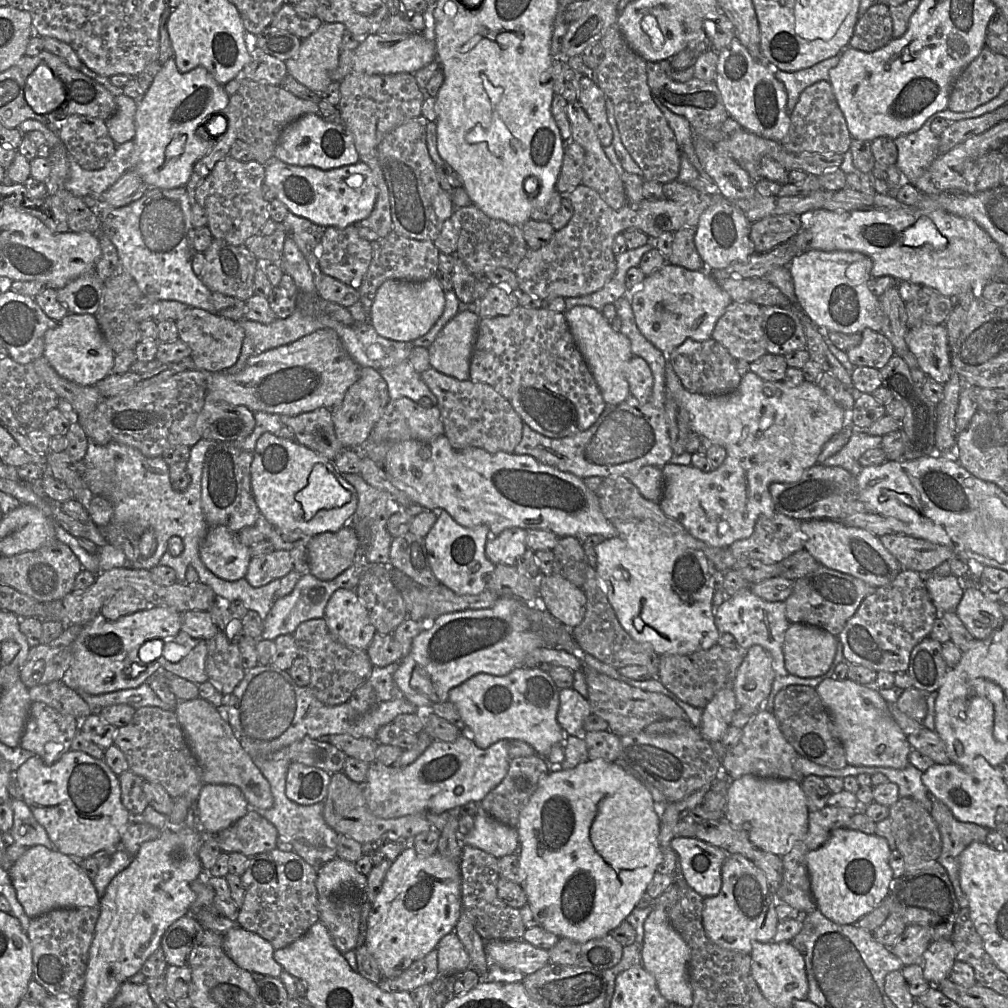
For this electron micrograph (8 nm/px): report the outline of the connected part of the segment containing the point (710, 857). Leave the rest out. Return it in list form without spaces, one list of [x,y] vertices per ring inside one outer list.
[[[674,837],[671,840],[671,847],[678,856],[686,883],[704,898],[716,896],[722,885],[721,867],[730,853],[692,837]]]

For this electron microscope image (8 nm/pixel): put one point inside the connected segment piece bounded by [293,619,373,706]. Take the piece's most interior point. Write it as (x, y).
(336, 671)

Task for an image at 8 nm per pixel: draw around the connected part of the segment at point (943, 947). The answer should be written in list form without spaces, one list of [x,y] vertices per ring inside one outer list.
[[[950,939],[932,941],[923,954],[924,978],[932,987],[937,987],[941,981],[949,978],[955,961],[955,947]]]

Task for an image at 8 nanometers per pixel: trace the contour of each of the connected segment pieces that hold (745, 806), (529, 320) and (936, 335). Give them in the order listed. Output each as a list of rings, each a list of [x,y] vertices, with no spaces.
[[[744,775],[733,779],[727,792],[726,819],[733,829],[746,834],[758,849],[779,857],[789,853],[808,832],[806,797],[800,783],[791,779]]]
[[[518,306],[512,313],[507,316],[481,318],[479,320],[476,340],[473,347],[469,374],[469,380],[491,386],[511,404],[513,409],[521,417],[523,423],[528,425],[535,432],[548,438],[564,438],[589,429],[598,420],[607,405],[603,400],[593,375],[591,374],[580,351],[574,343],[573,336],[564,314],[548,311],[543,307],[538,309],[530,309]]]
[[[943,324],[910,327],[906,334],[909,351],[927,376],[944,385],[952,375],[951,353]]]

